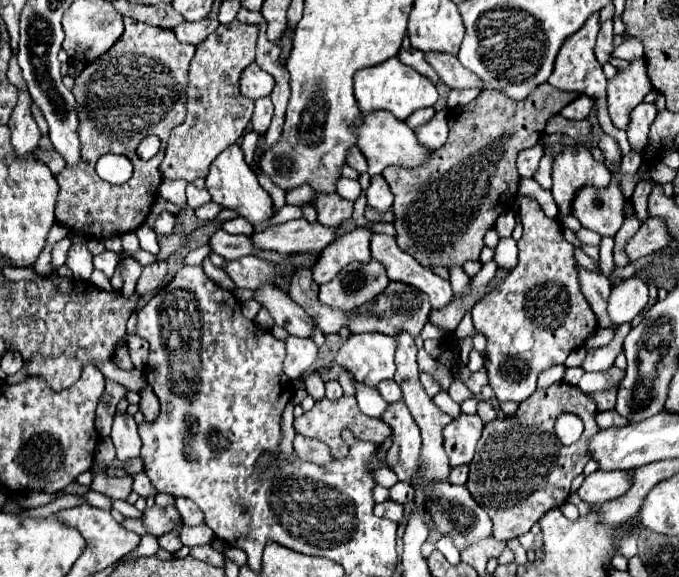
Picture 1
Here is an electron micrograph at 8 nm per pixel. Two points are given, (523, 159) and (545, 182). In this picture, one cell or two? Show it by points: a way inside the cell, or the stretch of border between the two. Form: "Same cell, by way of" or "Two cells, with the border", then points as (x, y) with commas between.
Two cells, with the border (533, 178), (534, 174), (536, 174), (536, 170), (539, 168), (540, 160), (542, 159), (542, 156), (545, 154), (545, 151)

